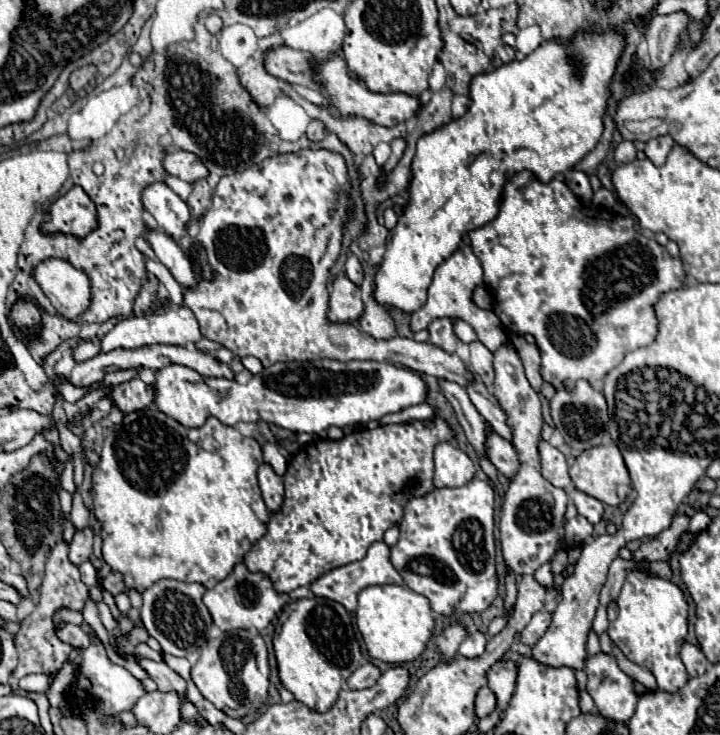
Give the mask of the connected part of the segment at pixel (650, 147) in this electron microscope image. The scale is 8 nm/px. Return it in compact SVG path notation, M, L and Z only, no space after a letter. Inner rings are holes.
M659 136L659 138L653 138L645 144L645 154L647 158L655 164L655 166L663 166L667 154L671 152L673 148L673 138L667 138L667 136Z

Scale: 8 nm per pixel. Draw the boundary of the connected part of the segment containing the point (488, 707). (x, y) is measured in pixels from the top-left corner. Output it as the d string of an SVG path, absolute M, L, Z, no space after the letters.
M489 686L481 688L477 692L477 700L475 700L475 714L479 718L485 718L485 716L489 716L495 710L495 706L497 706L497 700L495 700L493 690Z

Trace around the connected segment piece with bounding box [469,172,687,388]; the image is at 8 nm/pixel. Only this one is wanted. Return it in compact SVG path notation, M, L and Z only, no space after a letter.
M519 172L515 174L511 180L507 180L505 190L503 190L503 200L501 200L501 208L495 220L491 220L489 224L469 232L471 238L471 248L473 254L479 258L481 266L483 266L483 280L485 286L493 292L495 298L495 314L499 316L499 320L503 322L503 326L513 332L513 334L533 334L537 346L541 346L541 376L545 382L553 384L555 388L563 386L563 382L567 382L567 386L575 386L575 382L579 378L587 378L587 382L591 382L593 386L599 386L605 378L605 374L617 366L623 356L631 350L649 346L659 328L657 328L657 316L655 316L655 304L659 300L661 294L669 292L669 290L677 290L685 284L687 274L683 270L683 264L679 258L671 258L669 252L665 250L665 246L657 244L651 236L637 232L635 230L635 220L631 216L621 216L615 214L609 220L605 218L605 210L595 210L595 208L587 208L583 206L575 194L569 190L569 186L561 180L551 180L547 184L541 184L531 172Z

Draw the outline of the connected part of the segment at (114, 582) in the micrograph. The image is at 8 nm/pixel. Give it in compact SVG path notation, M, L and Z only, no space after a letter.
M109 572L107 576L105 576L105 580L101 582L101 584L97 584L101 590L107 590L109 594L113 594L113 596L117 596L119 592L123 592L123 578L119 578L119 574L115 574L115 572Z

